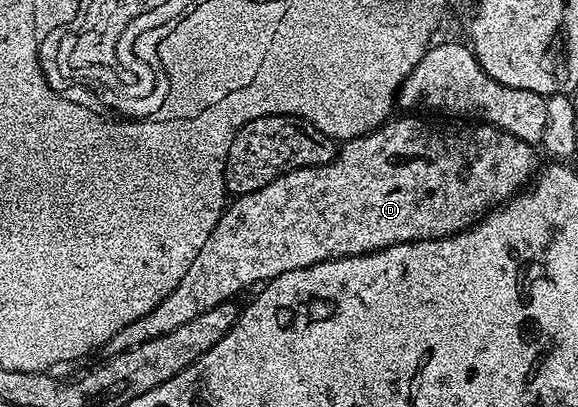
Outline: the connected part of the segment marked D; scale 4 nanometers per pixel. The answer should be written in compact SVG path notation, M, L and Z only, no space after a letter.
M404 114L401 120L396 120L397 118L389 119L387 124L376 128L372 132L367 132L364 136L343 141L339 145L335 158L330 162L315 164L312 168L298 168L292 172L282 173L268 185L262 186L261 189L254 190L253 193L245 196L235 197L225 207L224 214L220 217L218 226L214 226L210 238L206 238L206 246L202 246L202 250L198 250L198 258L194 258L194 262L190 262L190 270L186 270L182 282L178 282L174 291L161 304L154 306L154 310L150 310L134 322L122 326L122 330L118 330L118 334L114 334L114 338L108 340L106 345L107 355L117 356L134 346L142 346L142 342L150 342L170 330L178 330L178 326L190 322L190 318L236 298L232 296L238 295L243 288L248 288L251 284L256 284L255 286L263 285L286 270L298 270L306 266L314 266L323 260L335 260L337 256L361 256L364 252L378 252L382 248L389 248L395 244L405 244L411 240L438 240L442 236L454 236L457 232L464 231L465 228L471 228L473 224L477 223L478 218L487 216L493 208L503 204L505 200L512 199L517 192L521 191L533 179L534 173L537 171L537 149L533 145L514 138L514 134L503 132L500 128L493 128L492 125L486 123L481 123L476 126L480 128L476 129L455 128L452 124L448 124L443 128L440 124L427 124L426 121L419 120L418 117L412 115L416 114Z

